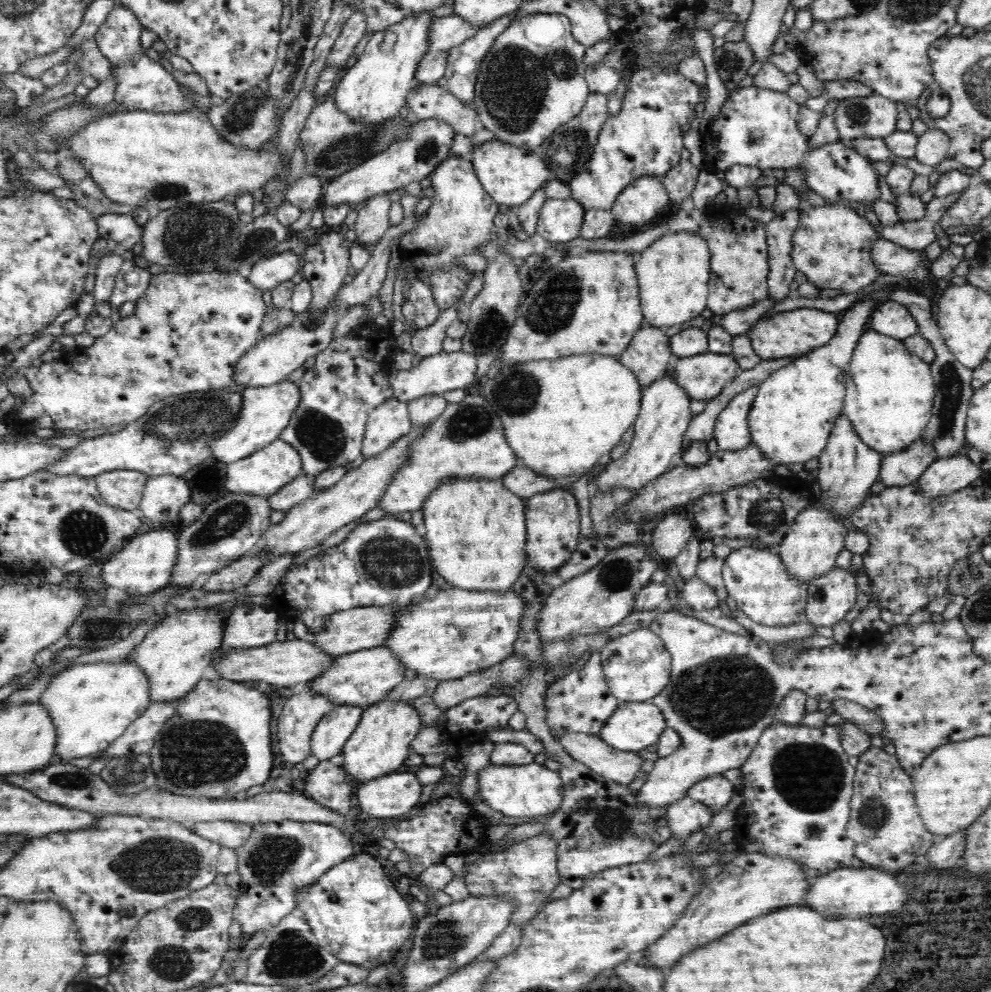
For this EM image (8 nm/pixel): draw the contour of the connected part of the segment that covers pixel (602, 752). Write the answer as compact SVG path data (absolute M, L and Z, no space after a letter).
M568 732L558 741L574 760L622 786L628 786L636 778L645 761L636 752L616 750L598 735Z

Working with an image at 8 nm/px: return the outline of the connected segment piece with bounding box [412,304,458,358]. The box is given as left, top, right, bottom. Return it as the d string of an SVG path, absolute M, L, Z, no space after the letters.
M457 304L452 305L448 310L442 311L434 325L428 328L417 329L412 336L412 350L414 355L418 354L423 358L443 352L443 341L447 337L446 329L458 319Z

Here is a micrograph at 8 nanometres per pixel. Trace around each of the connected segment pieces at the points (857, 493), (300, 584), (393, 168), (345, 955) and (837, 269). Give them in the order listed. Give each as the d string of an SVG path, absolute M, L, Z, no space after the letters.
M842 412L842 416L836 418L838 422L834 424L827 445L824 447L819 457L819 474L817 480L821 485L823 497L814 500L821 504L825 510L835 512L846 530L855 528L852 523L852 514L858 512L862 506L862 500L866 500L868 492L874 482L879 481L882 455L876 450L866 446L853 429L852 423Z
M396 517L360 523L339 545L304 563L292 563L270 594L272 608L281 617L301 620L309 634L316 634L336 612L366 606L408 606L432 586L432 564L424 538L412 522Z
M442 119L418 120L413 125L410 138L393 142L382 152L330 180L324 198L317 208L324 210L326 207L342 203L360 206L374 194L386 194L410 182L418 182L426 176L430 177L443 160L452 156L452 140L456 133L450 123Z
M370 854L348 856L344 862L320 876L315 884L300 890L296 897L298 897L296 908L304 911L304 919L308 921L319 946L327 948L342 962L363 966L370 971L380 964L390 962L414 930L412 911L410 912L408 908L408 901L402 898L402 894L396 890L392 880L384 874L382 864Z
M824 205L804 208L794 238L792 238L792 260L796 271L803 272L808 281L820 290L830 288L846 295L858 292L872 284L883 274L874 266L871 257L872 243L882 237L881 228L872 225L869 216L860 216L856 208L847 205Z

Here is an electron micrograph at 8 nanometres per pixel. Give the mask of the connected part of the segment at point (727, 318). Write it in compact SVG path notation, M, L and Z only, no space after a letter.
M766 296L764 300L760 300L756 304L748 304L746 308L729 312L721 319L722 327L728 330L728 333L733 338L739 335L746 335L758 323L758 320L764 316L765 312L777 303L769 296Z

